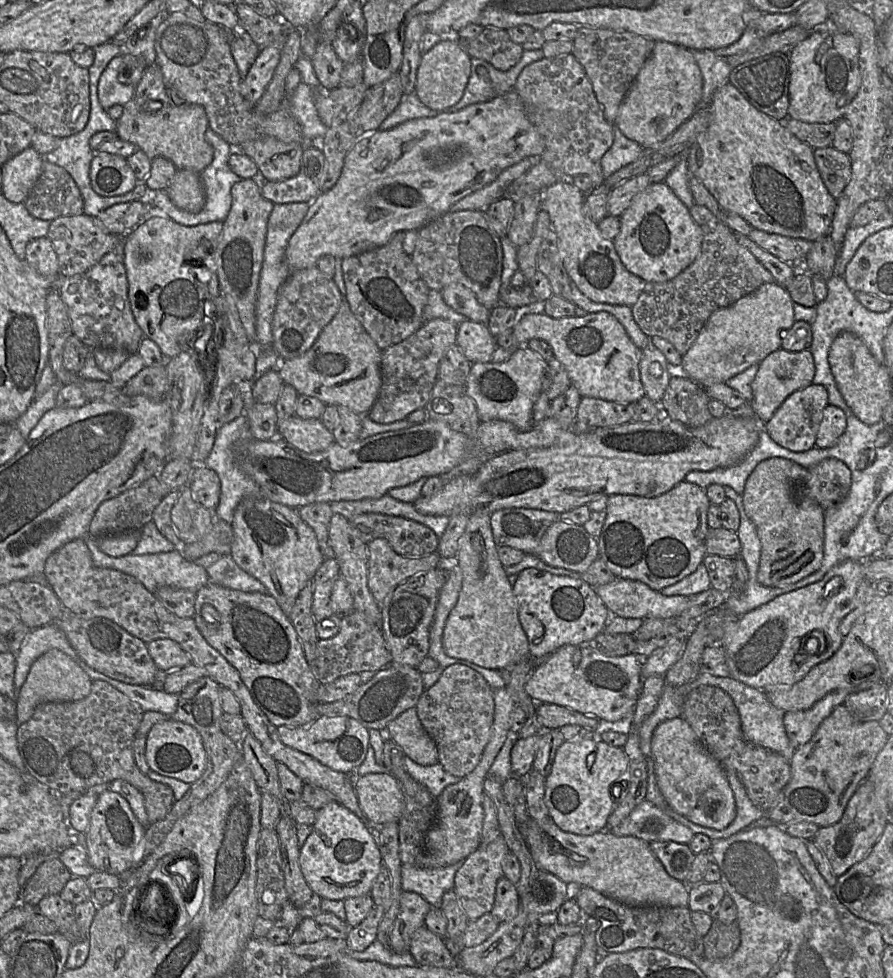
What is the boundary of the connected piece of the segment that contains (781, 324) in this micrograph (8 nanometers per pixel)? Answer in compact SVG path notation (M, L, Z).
M765 283L754 292L743 296L732 305L714 311L698 337L682 356L680 368L674 368L682 372L691 380L708 387L719 382L726 382L731 377L742 372L753 364L759 364L767 355L781 347L783 334L796 321L794 319L793 300L787 289L776 283Z

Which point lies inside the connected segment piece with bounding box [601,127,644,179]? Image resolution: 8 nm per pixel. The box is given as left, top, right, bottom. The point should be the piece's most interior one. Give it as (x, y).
(623, 151)

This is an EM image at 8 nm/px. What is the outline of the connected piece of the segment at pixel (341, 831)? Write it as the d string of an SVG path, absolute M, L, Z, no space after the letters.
M332 801L318 811L312 832L300 849L299 864L307 884L317 895L345 900L370 894L382 858L370 829L349 809Z

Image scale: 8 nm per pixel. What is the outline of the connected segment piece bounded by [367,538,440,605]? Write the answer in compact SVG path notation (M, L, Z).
M377 538L367 544L368 588L379 605L407 578L440 566L440 556L405 557L396 553L388 541Z

